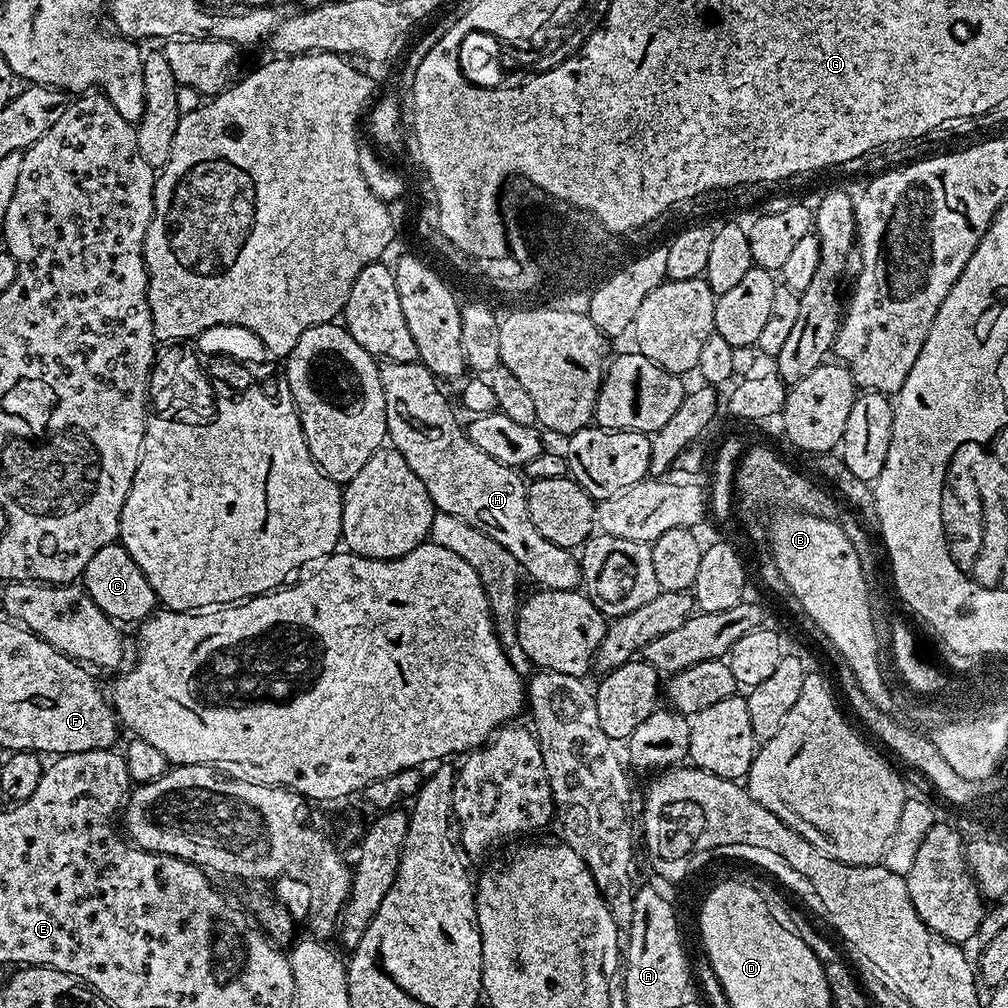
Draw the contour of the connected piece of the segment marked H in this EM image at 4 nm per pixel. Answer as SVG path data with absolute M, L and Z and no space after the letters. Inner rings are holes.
M393 360L380 364L380 377L382 394L386 394L387 439L391 447L400 452L402 458L406 458L406 466L410 466L410 470L418 474L422 486L426 486L426 494L430 494L433 508L457 516L504 546L517 559L523 575L527 579L529 576L541 589L549 592L579 589L582 577L577 553L570 548L554 546L550 538L542 538L542 534L538 534L538 526L534 526L534 518L530 518L528 484L525 477L517 469L490 458L490 454L478 450L478 446L470 442L467 431L456 421L456 412L452 409L451 402L444 397L444 392L440 389L442 384L438 377L421 362Z

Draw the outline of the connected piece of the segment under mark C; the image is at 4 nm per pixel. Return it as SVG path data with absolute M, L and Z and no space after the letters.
M123 543L107 544L86 562L82 587L94 598L96 605L114 621L136 620L143 622L157 611L158 599L140 564L125 550Z

